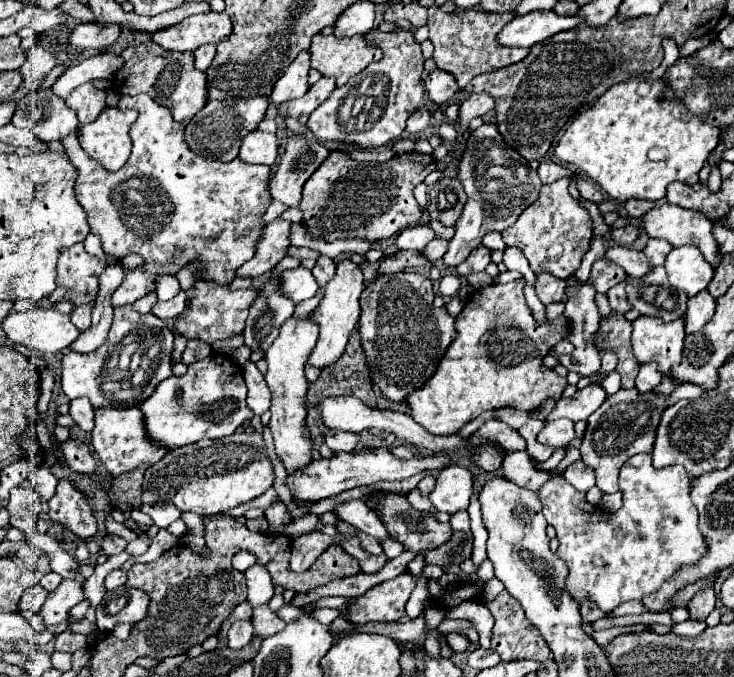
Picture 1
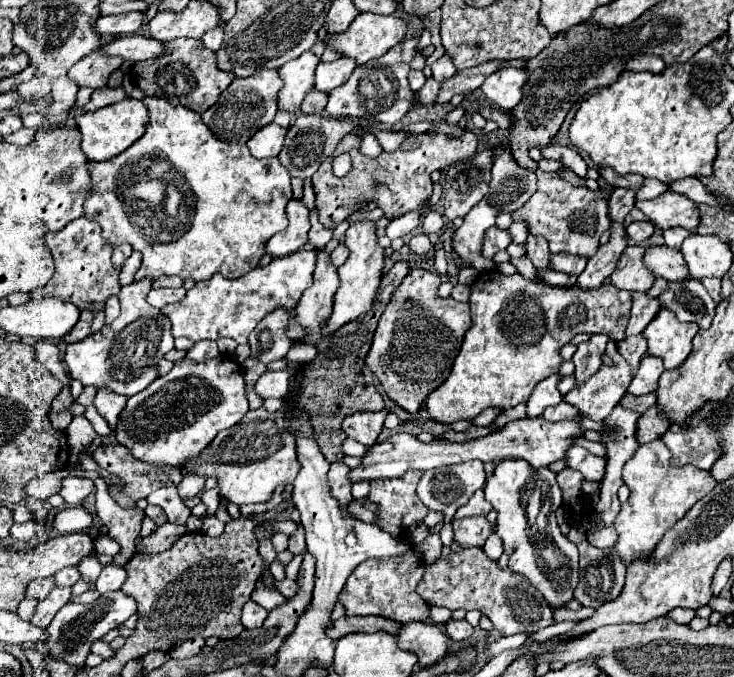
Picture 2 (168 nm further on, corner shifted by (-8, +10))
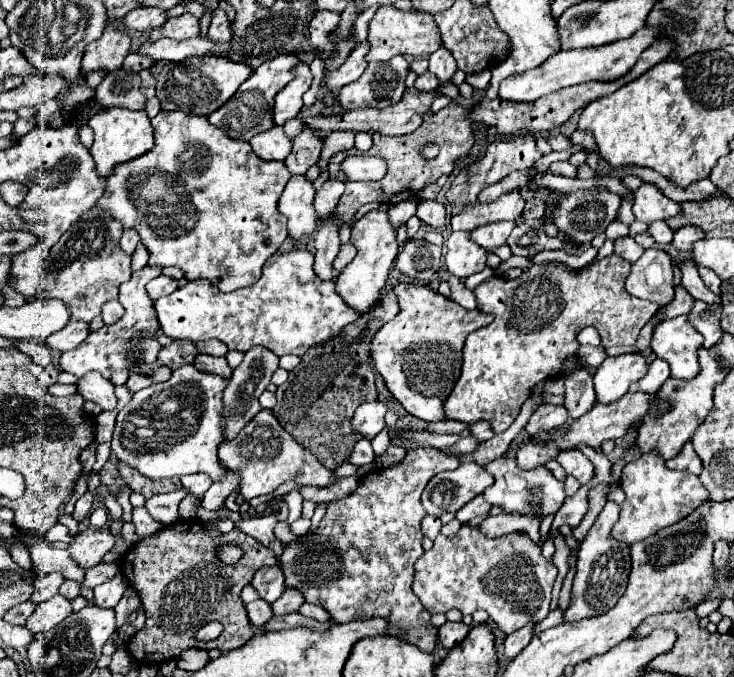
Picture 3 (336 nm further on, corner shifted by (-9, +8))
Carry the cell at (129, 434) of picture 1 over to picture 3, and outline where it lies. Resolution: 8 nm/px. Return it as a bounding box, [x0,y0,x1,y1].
[77,372,117,410]

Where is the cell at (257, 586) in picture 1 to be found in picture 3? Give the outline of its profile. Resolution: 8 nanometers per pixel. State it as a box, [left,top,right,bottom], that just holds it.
[282,489,304,525]

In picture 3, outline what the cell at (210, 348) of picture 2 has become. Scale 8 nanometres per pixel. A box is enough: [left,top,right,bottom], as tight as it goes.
[195,354,231,378]

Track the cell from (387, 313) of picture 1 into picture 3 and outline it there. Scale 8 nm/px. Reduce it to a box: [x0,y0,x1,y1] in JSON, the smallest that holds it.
[371,282,493,422]

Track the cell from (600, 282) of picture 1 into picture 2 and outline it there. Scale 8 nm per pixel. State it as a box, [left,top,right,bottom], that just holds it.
[612,244,656,292]

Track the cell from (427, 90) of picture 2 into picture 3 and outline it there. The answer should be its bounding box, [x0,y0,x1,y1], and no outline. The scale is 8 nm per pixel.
[415,72,439,92]

